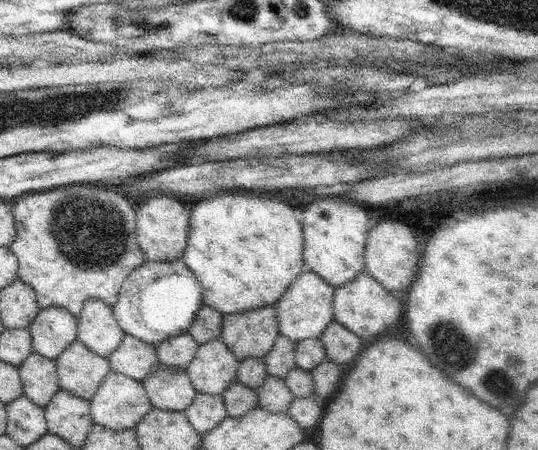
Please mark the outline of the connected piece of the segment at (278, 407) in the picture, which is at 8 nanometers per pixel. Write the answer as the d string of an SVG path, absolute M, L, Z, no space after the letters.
M267 376L256 392L259 398L259 408L269 410L271 414L287 413L294 400L293 392L287 388L285 380L275 378L275 376Z

